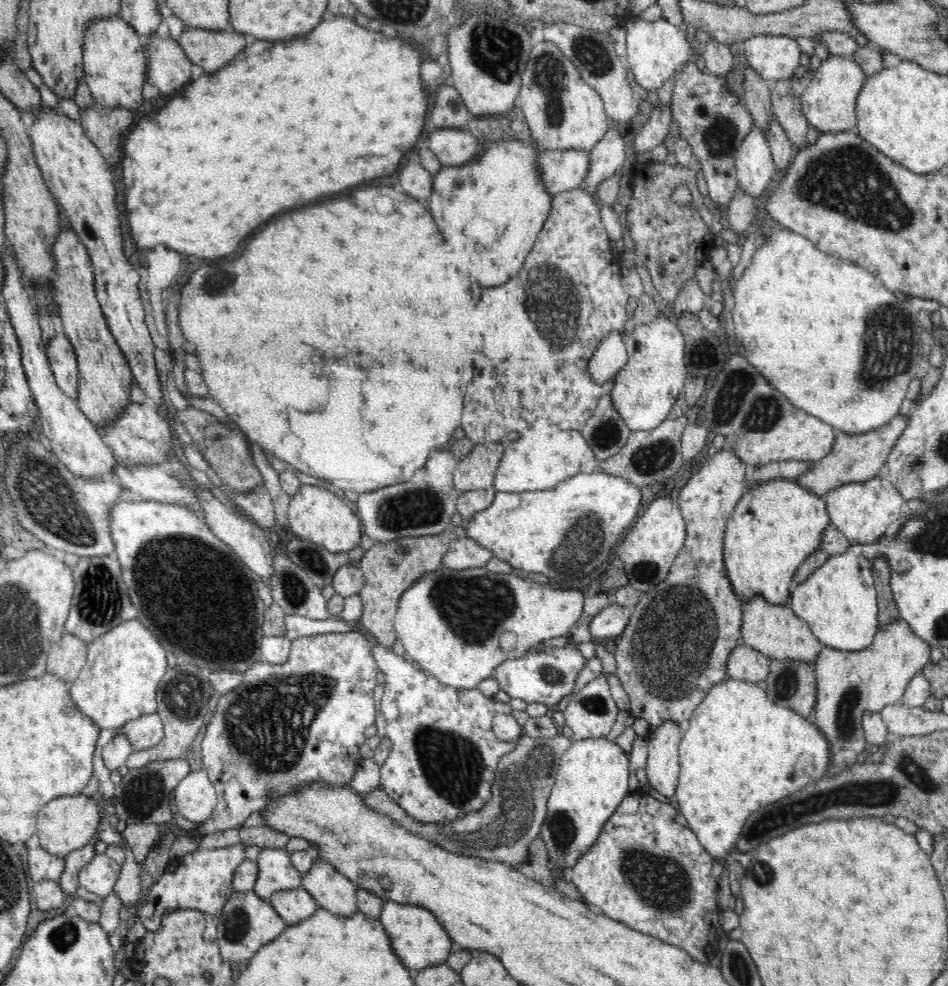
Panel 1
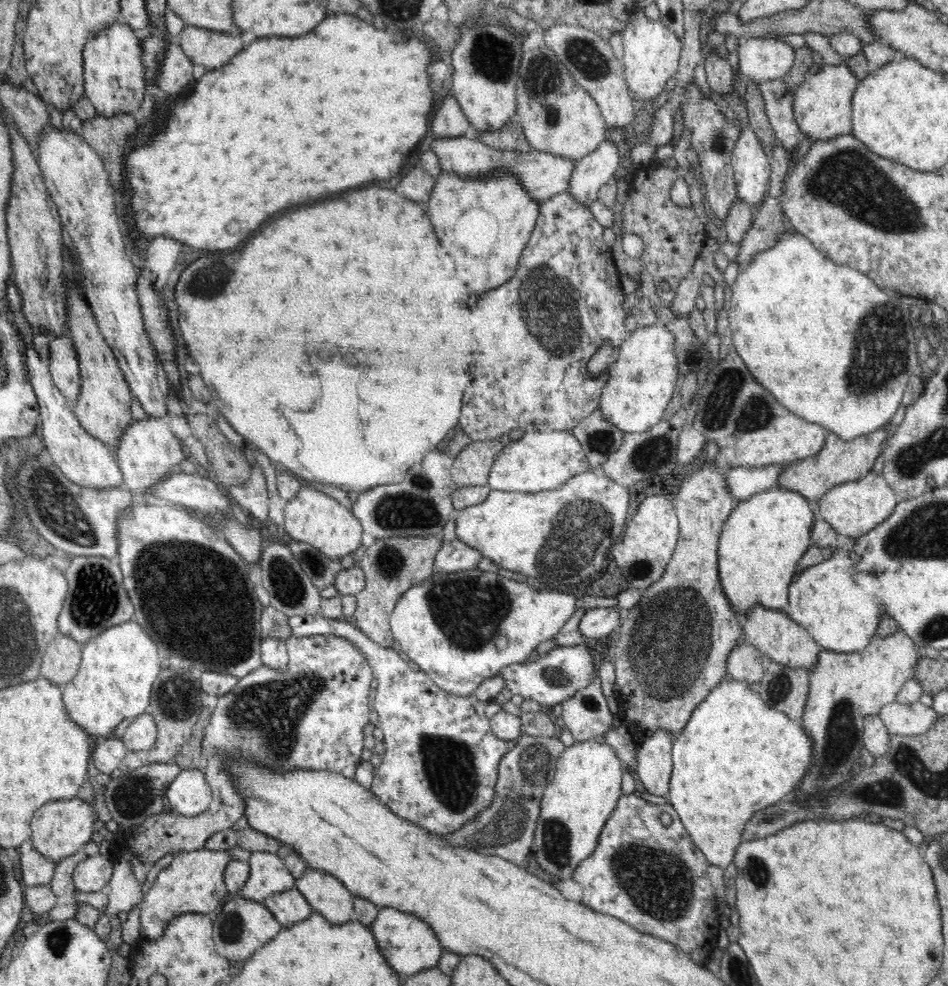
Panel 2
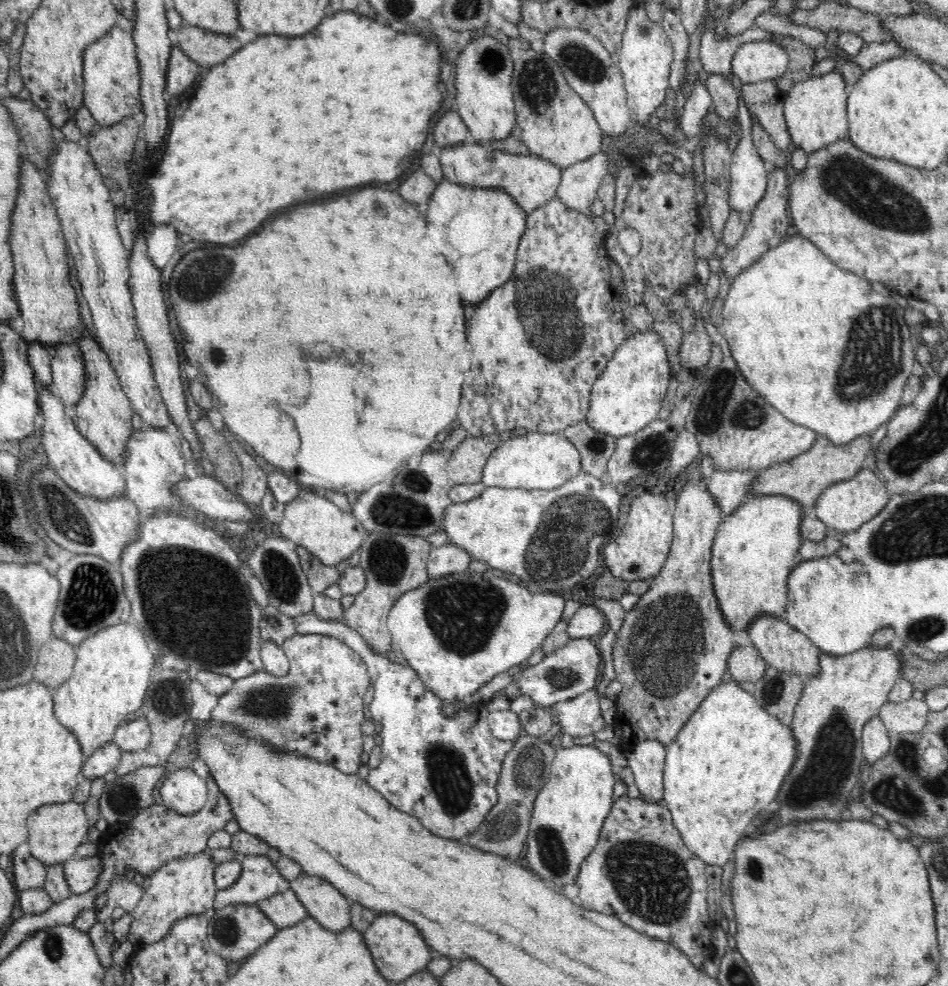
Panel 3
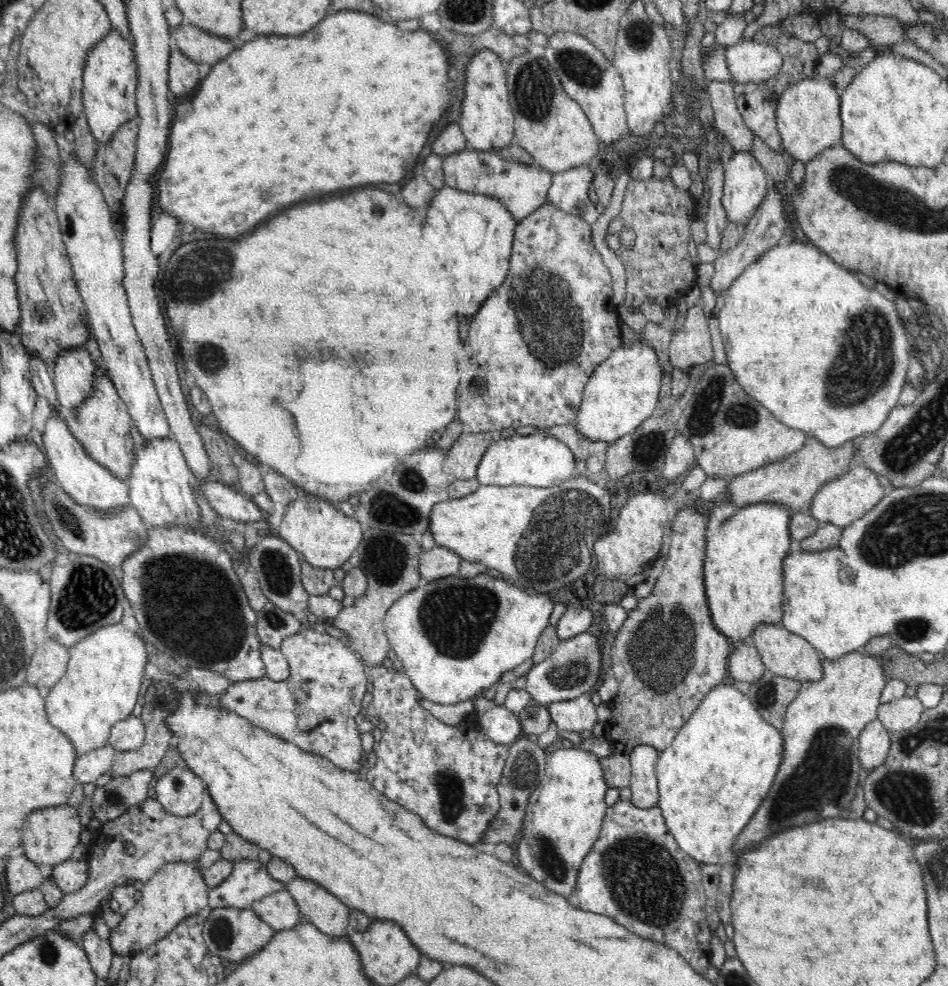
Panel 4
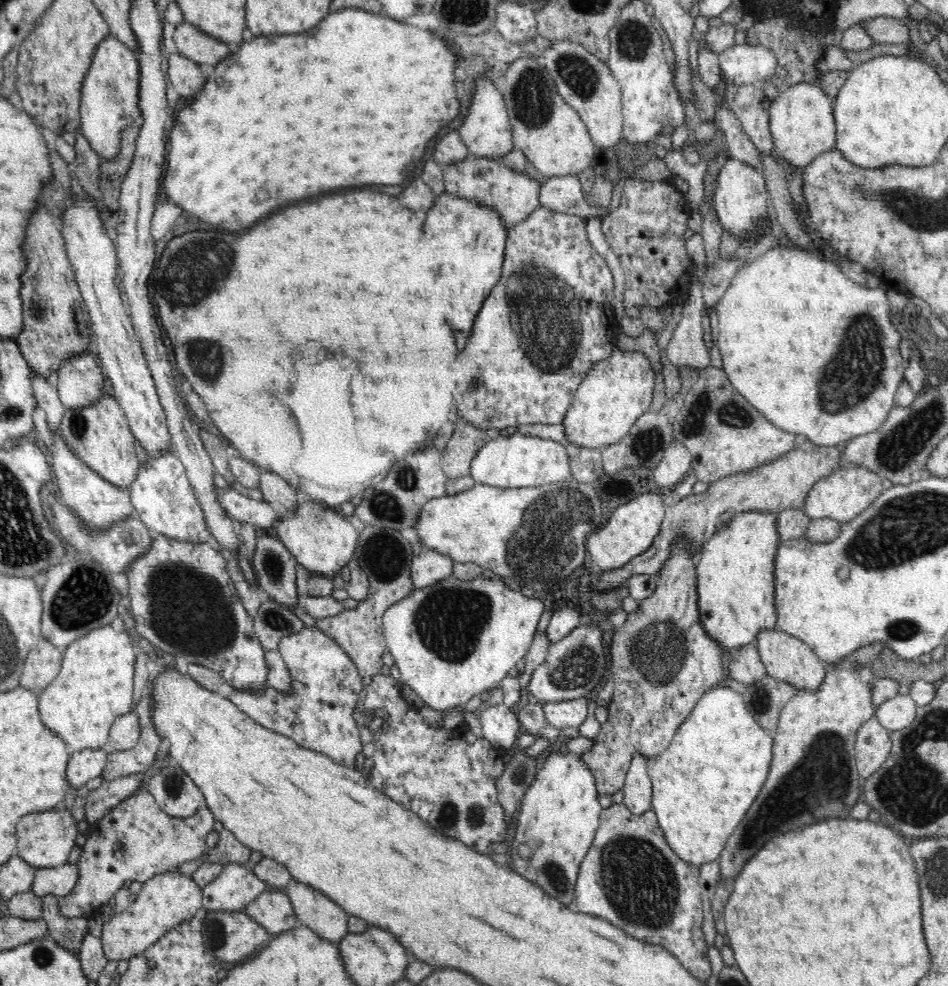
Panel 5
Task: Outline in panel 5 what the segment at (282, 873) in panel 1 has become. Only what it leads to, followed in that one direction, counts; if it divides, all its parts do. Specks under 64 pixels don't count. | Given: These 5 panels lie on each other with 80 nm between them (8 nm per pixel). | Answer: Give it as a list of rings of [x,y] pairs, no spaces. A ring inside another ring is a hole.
[[[227,863],[220,876],[202,888],[202,906],[207,911],[244,911],[266,890],[268,885],[254,875],[252,868]]]

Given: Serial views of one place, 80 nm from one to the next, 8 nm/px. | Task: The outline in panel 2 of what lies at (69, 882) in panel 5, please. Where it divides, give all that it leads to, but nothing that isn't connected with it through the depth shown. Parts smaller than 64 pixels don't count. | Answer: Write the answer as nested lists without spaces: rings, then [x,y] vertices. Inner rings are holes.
[[[101,854],[88,856],[72,872],[74,887],[82,892],[106,890],[110,878],[112,878],[115,863],[116,860]]]

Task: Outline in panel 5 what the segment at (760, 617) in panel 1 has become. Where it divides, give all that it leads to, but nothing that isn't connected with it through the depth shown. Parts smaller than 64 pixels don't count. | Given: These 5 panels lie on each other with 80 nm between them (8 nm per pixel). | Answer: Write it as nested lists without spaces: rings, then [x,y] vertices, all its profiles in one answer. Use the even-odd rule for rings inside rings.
[[[780,629],[760,631],[754,640],[760,659],[765,665],[767,675],[774,680],[786,682],[795,687],[795,690],[805,690],[805,692],[816,692],[824,681],[824,666],[816,653],[804,642],[795,636],[789,635]]]

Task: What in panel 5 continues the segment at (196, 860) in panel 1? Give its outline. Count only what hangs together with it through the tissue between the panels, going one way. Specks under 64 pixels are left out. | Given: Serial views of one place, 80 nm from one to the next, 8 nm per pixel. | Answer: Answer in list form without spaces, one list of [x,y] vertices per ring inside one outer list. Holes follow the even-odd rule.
[[[178,867],[154,875],[143,883],[124,912],[116,913],[103,924],[100,937],[102,951],[112,965],[118,960],[129,960],[162,939],[177,924],[194,917],[196,910],[202,907],[202,887],[191,876],[180,873]]]

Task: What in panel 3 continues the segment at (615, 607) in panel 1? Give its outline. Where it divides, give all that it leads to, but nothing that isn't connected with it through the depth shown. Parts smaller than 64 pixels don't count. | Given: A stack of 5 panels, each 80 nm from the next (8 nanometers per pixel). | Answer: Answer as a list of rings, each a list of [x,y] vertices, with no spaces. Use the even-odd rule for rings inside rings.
[[[583,605],[576,610],[576,614],[568,620],[568,635],[576,639],[580,637],[591,638],[602,634],[607,616],[594,605]]]

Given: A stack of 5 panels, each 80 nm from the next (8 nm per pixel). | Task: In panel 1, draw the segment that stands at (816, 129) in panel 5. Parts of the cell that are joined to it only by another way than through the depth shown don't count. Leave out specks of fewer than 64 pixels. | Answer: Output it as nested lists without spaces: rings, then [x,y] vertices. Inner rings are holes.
[[[830,54],[828,58],[823,59],[820,67],[810,73],[807,80],[802,83],[800,101],[802,111],[808,119],[808,126],[817,128],[820,134],[855,131],[856,98],[866,79],[862,67],[858,66],[852,56],[841,57]]]

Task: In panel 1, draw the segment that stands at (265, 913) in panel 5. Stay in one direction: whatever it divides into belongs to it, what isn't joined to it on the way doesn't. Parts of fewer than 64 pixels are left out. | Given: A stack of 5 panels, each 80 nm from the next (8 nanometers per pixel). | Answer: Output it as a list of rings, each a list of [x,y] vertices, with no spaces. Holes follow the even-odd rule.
[[[304,887],[276,891],[267,901],[288,926],[306,920],[318,909],[312,894],[308,893]]]

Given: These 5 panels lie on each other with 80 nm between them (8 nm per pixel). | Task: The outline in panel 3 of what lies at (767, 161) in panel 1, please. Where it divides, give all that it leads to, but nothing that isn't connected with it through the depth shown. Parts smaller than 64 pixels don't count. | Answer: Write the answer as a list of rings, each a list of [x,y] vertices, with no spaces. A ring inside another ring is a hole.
[[[732,71],[730,75],[732,86],[738,91],[738,117],[740,122],[740,135],[733,141],[735,143],[733,149],[732,160],[729,168],[730,176],[730,197],[729,204],[732,212],[736,210],[743,214],[746,218],[756,209],[757,204],[765,195],[767,190],[767,180],[769,176],[770,166],[766,166],[762,157],[758,155],[756,147],[752,142],[752,116],[747,109],[747,105],[743,100],[743,86],[744,82]]]

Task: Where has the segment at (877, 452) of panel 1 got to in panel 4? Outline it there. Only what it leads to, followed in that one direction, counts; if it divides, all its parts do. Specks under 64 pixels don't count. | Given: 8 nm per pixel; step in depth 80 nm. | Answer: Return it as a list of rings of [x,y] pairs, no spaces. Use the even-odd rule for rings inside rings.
[[[809,437],[800,450],[796,450],[788,457],[730,477],[726,499],[730,499],[738,508],[754,503],[774,503],[790,512],[808,512],[818,488],[834,478],[844,476],[854,465],[856,442],[852,440],[842,446],[827,447],[816,437]]]

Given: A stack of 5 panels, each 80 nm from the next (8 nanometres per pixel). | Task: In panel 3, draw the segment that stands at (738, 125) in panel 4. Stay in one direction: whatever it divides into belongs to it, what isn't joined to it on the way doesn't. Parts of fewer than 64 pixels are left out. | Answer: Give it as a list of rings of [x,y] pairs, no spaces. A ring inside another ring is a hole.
[[[708,73],[705,82],[712,95],[712,106],[726,122],[738,121],[738,91],[730,78],[720,73]]]

